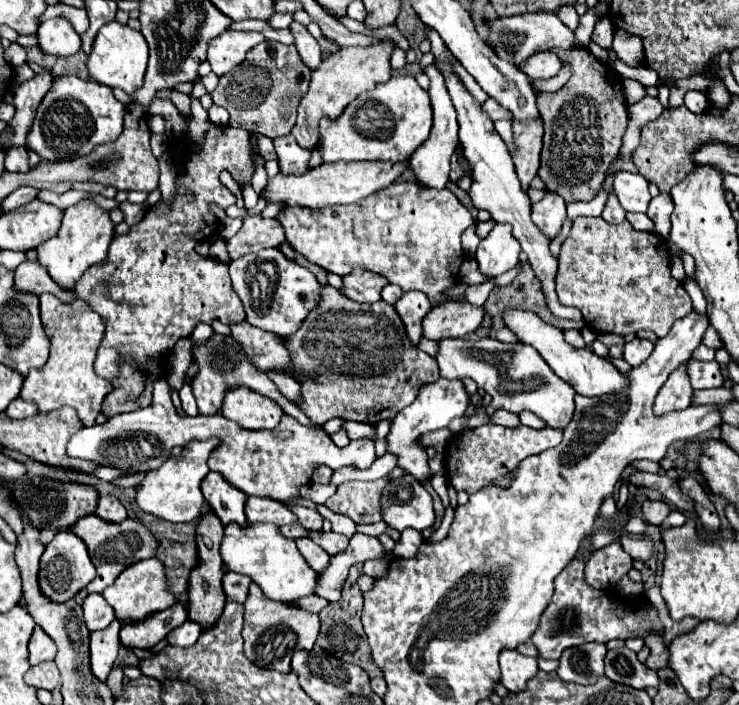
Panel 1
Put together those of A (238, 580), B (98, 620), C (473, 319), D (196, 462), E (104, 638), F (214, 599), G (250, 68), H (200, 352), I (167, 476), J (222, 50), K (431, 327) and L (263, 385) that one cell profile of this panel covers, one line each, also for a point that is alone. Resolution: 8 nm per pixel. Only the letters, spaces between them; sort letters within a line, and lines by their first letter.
A
B
C K
D I
E
F
G
H L
J

